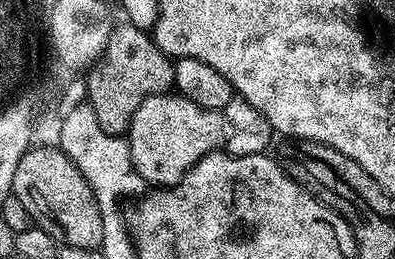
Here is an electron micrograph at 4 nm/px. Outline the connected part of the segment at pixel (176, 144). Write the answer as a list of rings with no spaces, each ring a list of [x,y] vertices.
[[[176,93],[147,97],[127,132],[133,170],[146,184],[157,189],[175,186],[205,155],[218,150],[225,142],[225,117],[222,112],[203,109],[195,101]]]

